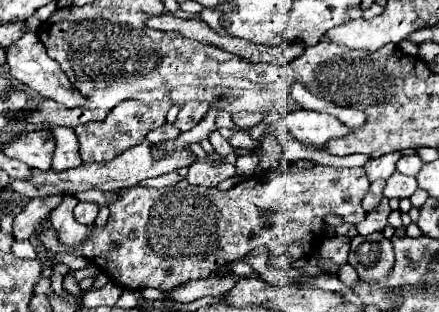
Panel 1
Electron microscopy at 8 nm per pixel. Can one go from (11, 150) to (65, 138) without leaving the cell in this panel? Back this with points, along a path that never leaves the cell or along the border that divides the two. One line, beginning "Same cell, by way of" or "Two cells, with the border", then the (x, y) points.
Two cells, with the border (52, 132), (52, 136), (55, 139), (55, 150), (53, 153), (52, 169)

